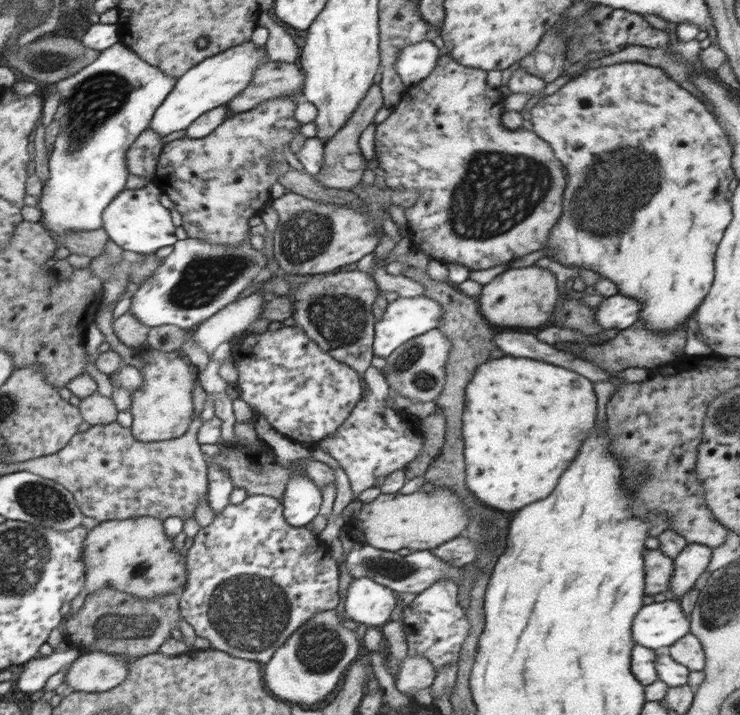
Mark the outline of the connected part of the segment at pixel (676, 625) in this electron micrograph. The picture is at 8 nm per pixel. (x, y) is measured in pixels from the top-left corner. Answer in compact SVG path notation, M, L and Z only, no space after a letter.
M672 597L662 602L649 601L639 610L632 630L634 644L658 653L690 632L690 614Z

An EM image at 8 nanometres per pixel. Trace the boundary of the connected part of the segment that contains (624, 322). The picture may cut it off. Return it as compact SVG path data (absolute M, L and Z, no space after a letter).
M617 292L596 306L593 319L605 330L616 328L620 331L639 320L639 309L637 300Z

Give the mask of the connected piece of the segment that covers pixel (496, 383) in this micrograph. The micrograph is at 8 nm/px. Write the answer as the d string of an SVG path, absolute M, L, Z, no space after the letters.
M503 356L481 364L465 388L465 487L481 498L481 502L497 510L517 510L519 506L545 498L595 426L595 394L591 386L587 378L539 360Z

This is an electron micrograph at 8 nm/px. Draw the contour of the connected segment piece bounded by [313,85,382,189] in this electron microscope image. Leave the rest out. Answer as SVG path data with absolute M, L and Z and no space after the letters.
M380 86L370 87L365 98L359 103L357 110L347 119L345 126L339 128L339 132L335 132L333 138L327 140L323 145L323 164L321 164L319 173L313 177L317 182L330 189L349 189L351 186L360 184L366 165L359 158L360 152L357 147L357 140L359 140L361 132L372 123L373 116L381 107L382 94Z

